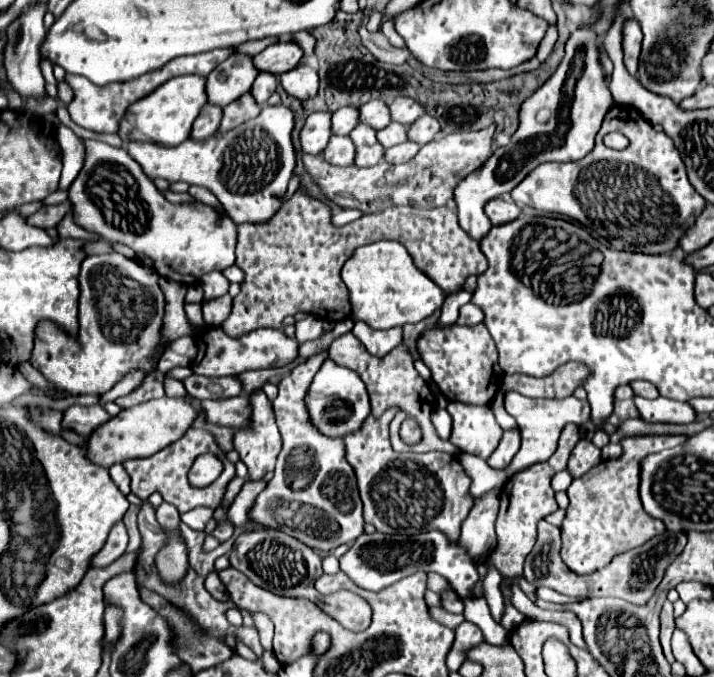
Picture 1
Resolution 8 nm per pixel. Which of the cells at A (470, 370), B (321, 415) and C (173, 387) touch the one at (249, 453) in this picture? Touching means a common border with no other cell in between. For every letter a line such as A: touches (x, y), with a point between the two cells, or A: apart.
A: apart
B: apart
C: apart

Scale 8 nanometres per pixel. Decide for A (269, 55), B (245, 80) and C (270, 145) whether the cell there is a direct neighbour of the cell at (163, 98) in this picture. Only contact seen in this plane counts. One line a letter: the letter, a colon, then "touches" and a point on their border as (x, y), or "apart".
A: apart
B: touches (205, 91)
C: touches (156, 144)

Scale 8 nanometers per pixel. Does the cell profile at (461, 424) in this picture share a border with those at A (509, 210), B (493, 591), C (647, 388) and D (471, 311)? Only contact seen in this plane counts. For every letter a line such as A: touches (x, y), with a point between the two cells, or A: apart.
A: apart
B: apart
C: apart
D: apart

